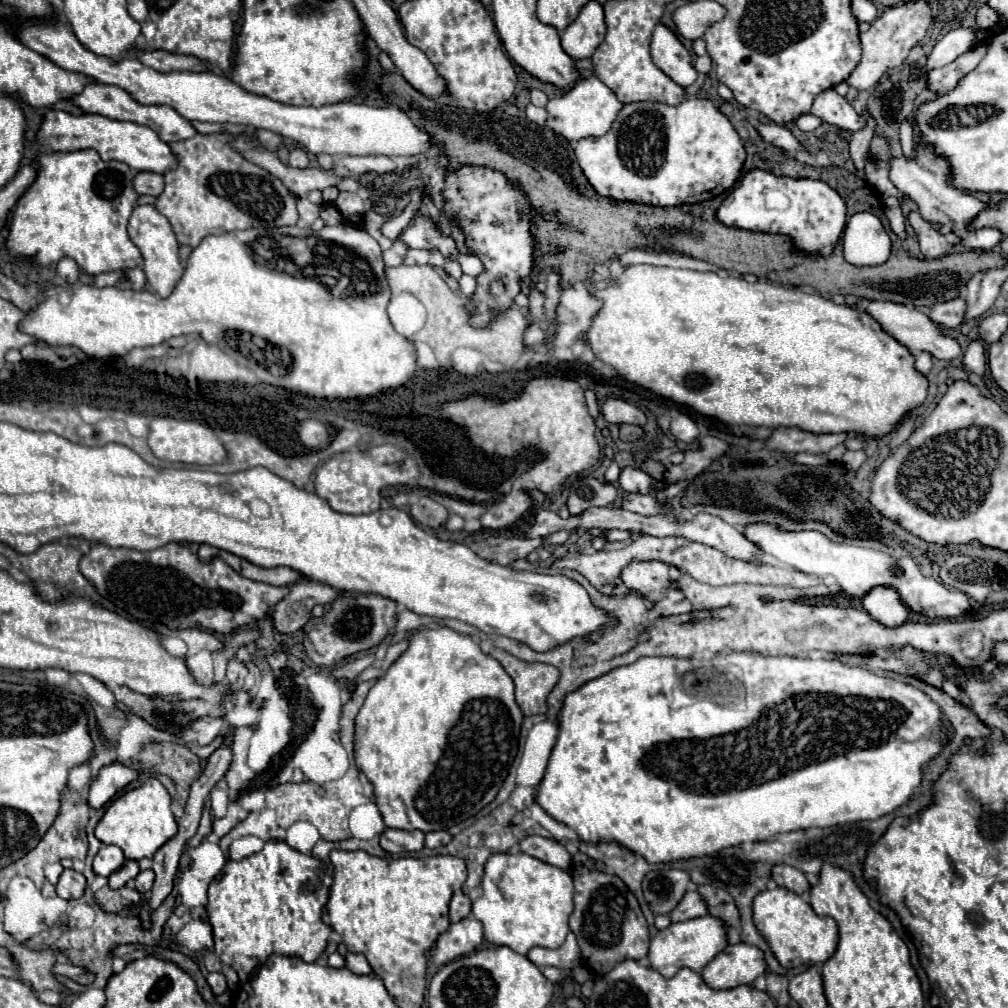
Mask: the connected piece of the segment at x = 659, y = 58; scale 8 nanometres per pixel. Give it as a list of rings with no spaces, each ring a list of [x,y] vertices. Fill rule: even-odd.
[[[658,24],[654,30],[652,60],[666,76],[670,76],[682,88],[688,88],[698,78],[698,72],[692,68],[690,52],[664,24]]]

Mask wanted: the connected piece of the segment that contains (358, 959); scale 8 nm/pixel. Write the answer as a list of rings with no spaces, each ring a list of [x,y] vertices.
[[[346,954],[346,968],[352,970],[354,974],[374,974],[374,970],[370,968],[370,964],[364,960],[364,956],[360,954]]]

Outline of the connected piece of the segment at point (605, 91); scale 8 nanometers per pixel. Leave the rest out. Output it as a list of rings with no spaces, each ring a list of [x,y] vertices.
[[[592,74],[588,78],[578,80],[572,86],[572,90],[564,92],[562,96],[554,96],[548,100],[546,126],[554,134],[564,136],[566,140],[580,140],[586,136],[604,136],[604,132],[608,132],[608,128],[612,126],[612,120],[618,116],[620,108],[622,104],[616,100],[616,96],[612,96],[612,90]]]

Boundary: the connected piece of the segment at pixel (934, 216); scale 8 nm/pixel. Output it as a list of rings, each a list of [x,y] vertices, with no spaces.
[[[916,144],[914,146],[914,156],[908,162],[906,158],[892,158],[889,161],[890,180],[904,192],[908,194],[920,208],[920,216],[926,222],[938,224],[942,234],[956,234],[960,238],[960,246],[968,248],[968,250],[992,250],[994,246],[998,246],[1004,238],[1004,234],[1000,230],[994,228],[980,228],[980,230],[970,230],[968,224],[982,212],[988,208],[988,204],[980,202],[978,198],[960,192],[956,188],[952,188],[948,184],[948,162],[940,156],[936,156],[932,150]]]

